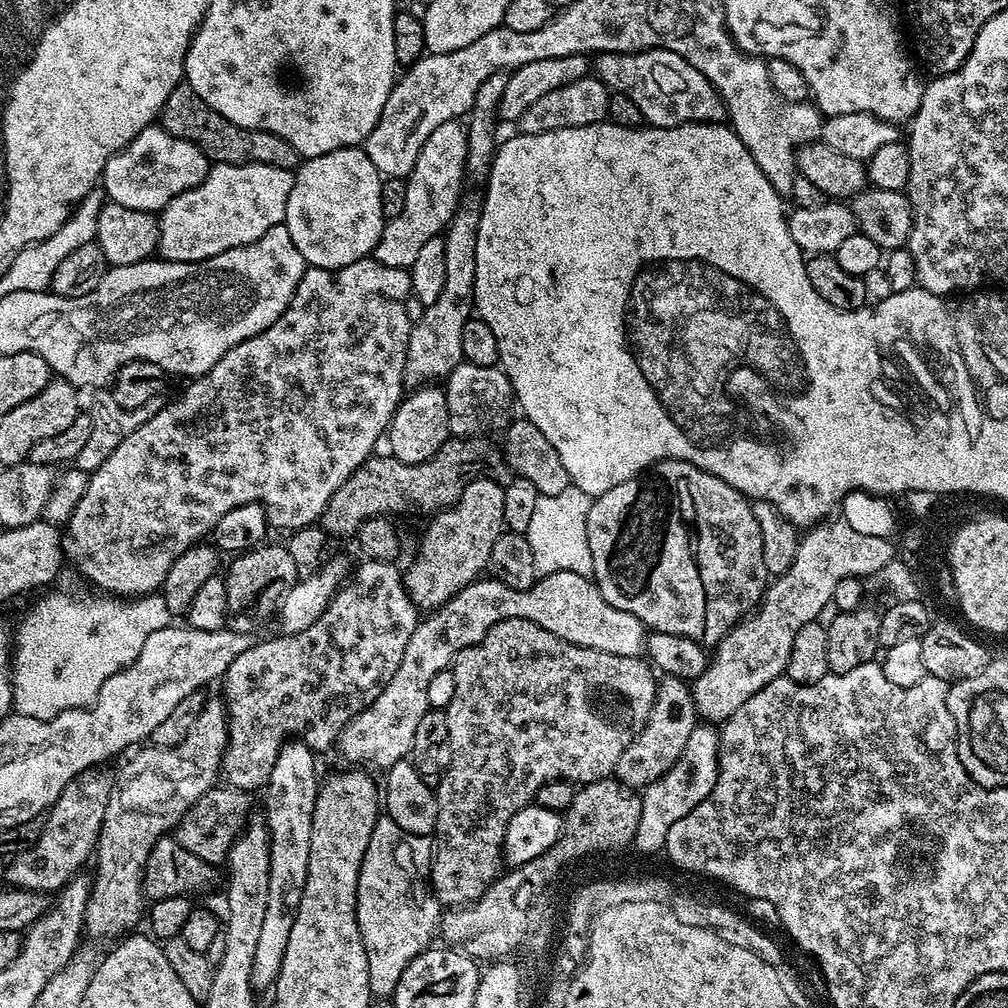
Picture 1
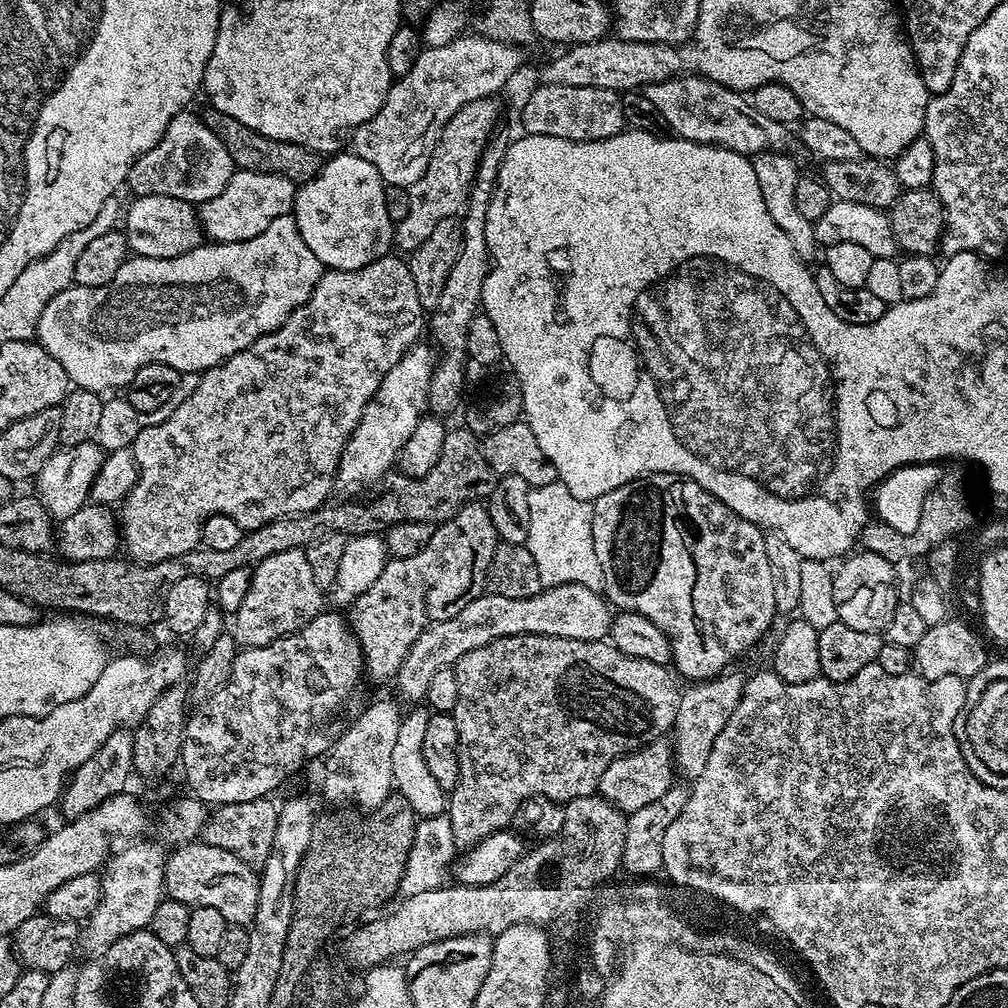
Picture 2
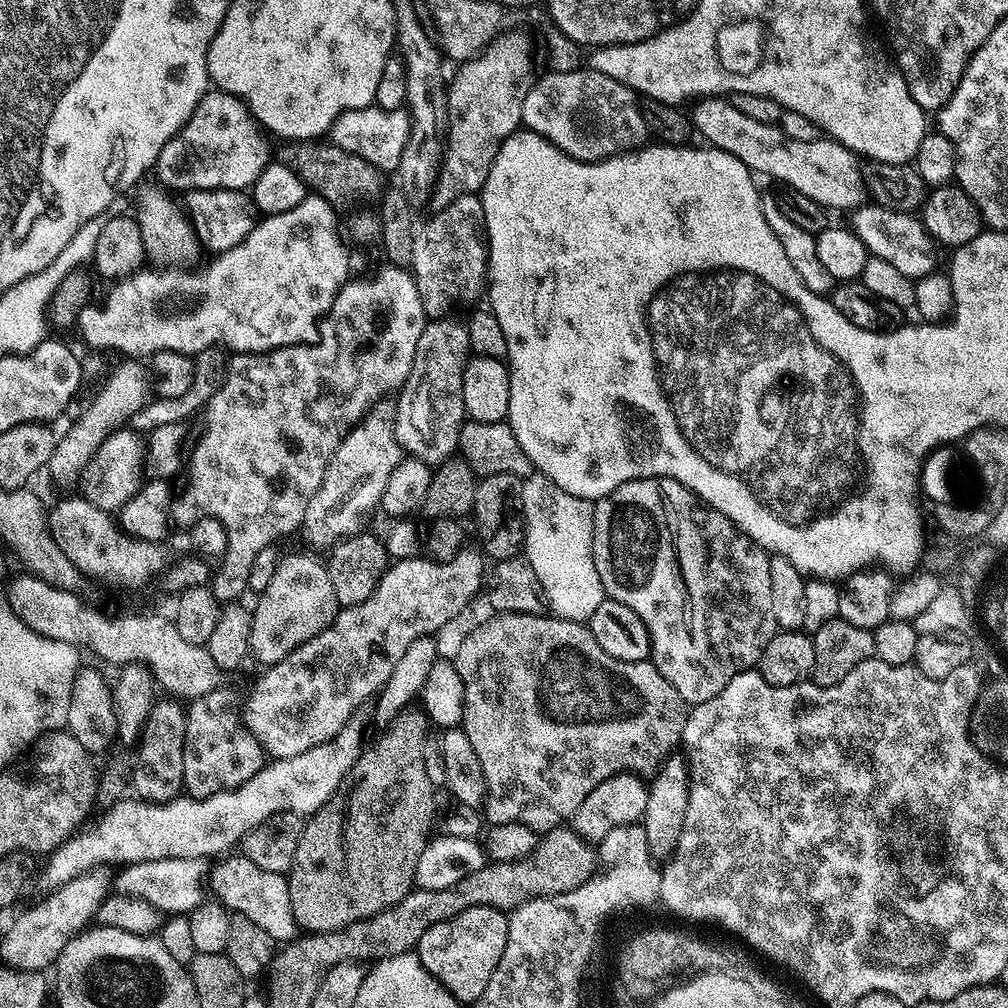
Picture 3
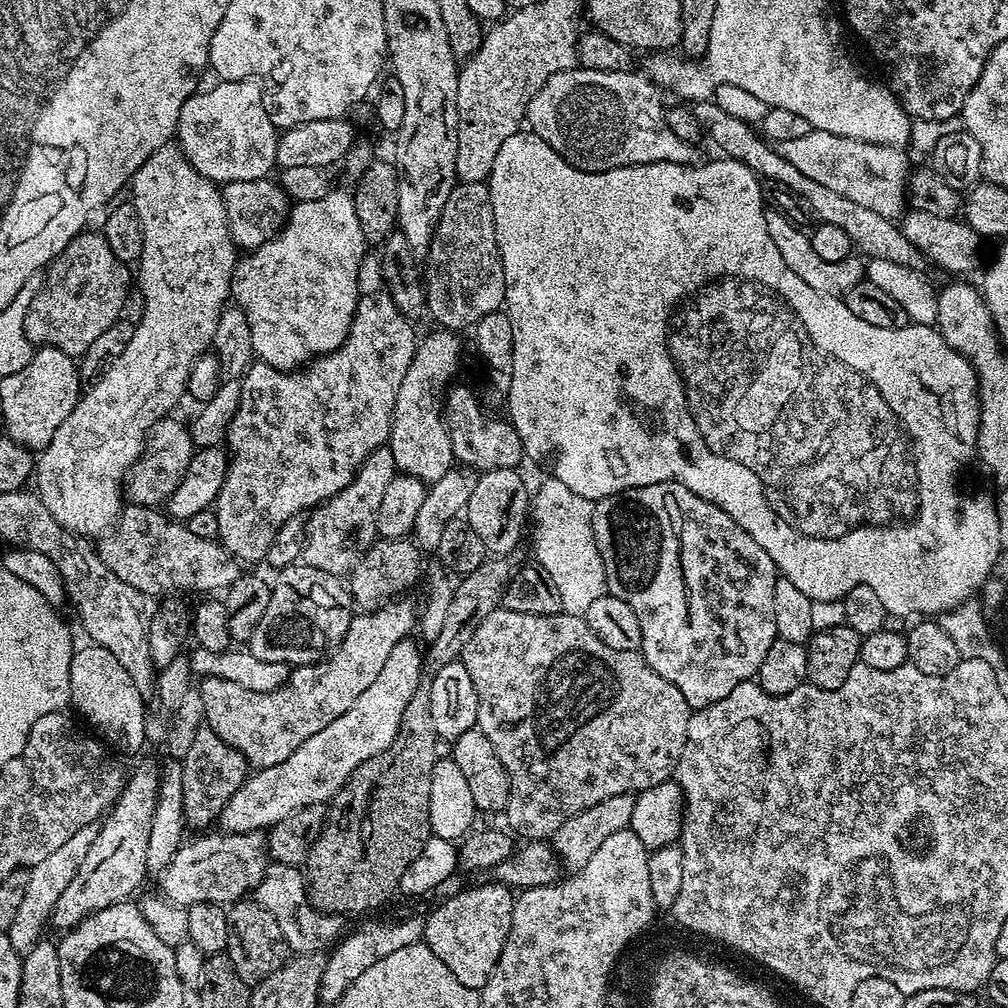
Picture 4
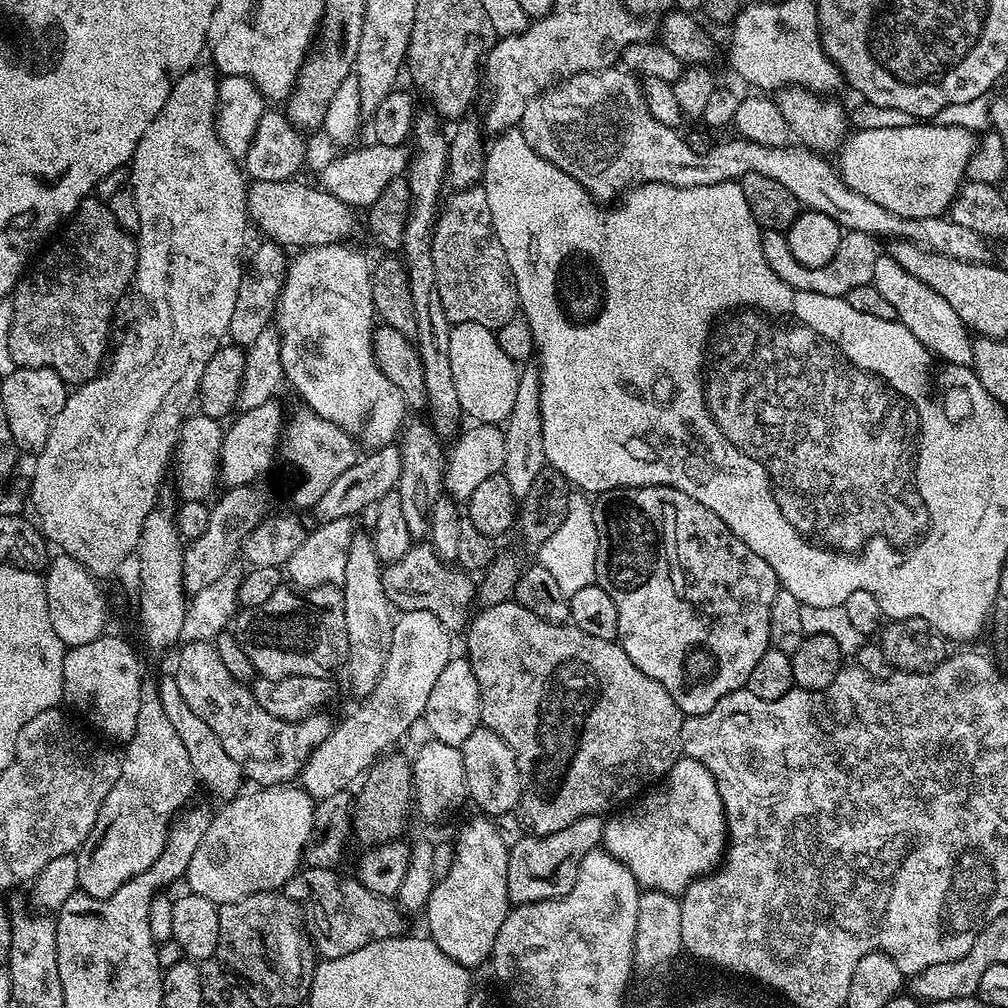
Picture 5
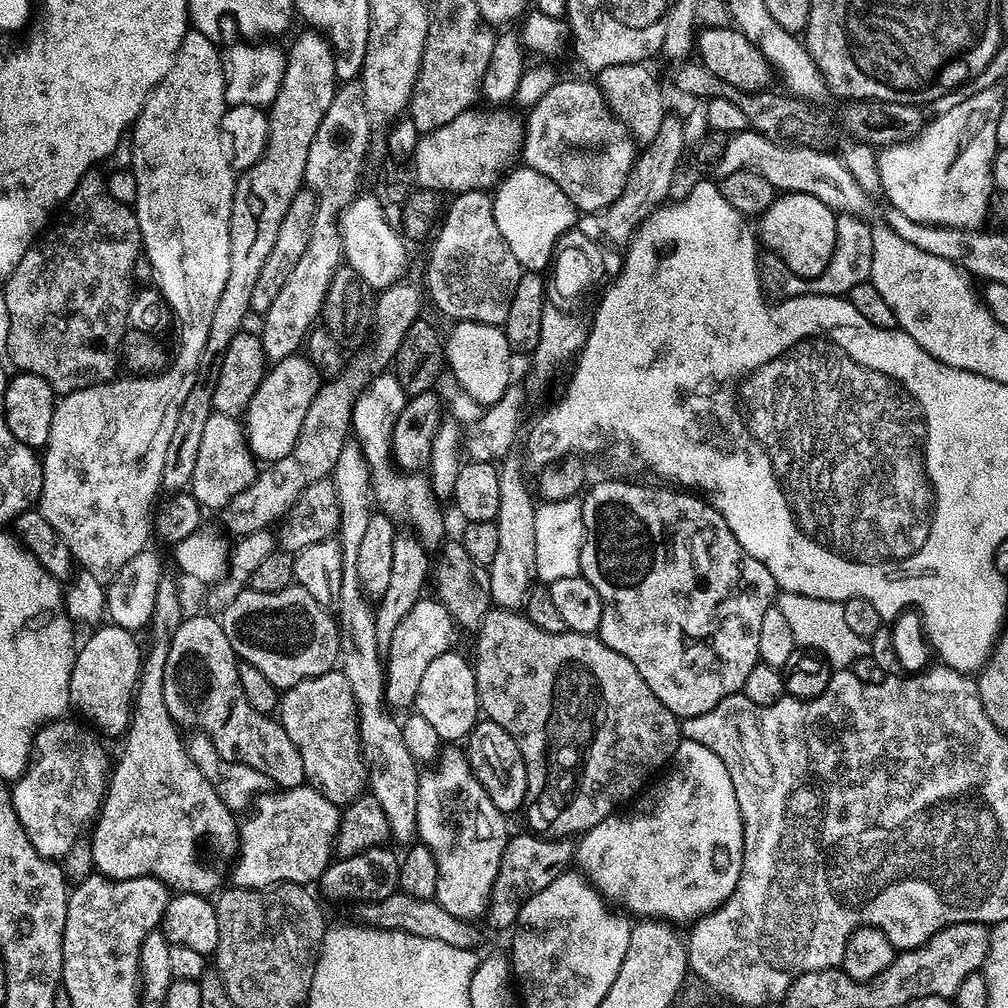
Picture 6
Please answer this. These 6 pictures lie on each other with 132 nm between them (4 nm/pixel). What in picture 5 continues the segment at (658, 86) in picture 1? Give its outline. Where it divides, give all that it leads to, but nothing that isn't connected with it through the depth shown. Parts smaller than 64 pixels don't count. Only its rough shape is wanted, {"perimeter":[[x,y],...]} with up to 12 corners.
{"perimeter":[[956,124],[853,131],[840,177],[902,218],[943,216],[974,136]]}

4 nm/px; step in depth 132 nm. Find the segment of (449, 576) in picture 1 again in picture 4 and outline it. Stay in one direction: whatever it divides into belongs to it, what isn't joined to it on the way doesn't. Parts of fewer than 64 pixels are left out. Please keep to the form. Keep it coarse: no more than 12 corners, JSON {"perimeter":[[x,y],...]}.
{"perimeter":[[408,598],[353,615],[273,692],[205,676],[203,723],[253,769],[342,718],[411,637]]}

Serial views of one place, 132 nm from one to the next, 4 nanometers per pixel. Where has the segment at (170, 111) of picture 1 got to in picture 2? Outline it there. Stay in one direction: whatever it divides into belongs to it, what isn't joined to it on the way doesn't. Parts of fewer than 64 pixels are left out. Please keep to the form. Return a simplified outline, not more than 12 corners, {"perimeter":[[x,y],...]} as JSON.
{"perimeter":[[211,106],[202,119],[237,169],[290,178],[320,172],[322,156],[266,138]]}

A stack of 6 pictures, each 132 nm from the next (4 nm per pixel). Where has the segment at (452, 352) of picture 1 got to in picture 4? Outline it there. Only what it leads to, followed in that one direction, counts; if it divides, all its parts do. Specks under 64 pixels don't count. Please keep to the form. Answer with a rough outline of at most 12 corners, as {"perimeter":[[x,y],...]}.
{"perimeter":[[375,448],[307,517],[303,563],[350,573],[398,469]]}

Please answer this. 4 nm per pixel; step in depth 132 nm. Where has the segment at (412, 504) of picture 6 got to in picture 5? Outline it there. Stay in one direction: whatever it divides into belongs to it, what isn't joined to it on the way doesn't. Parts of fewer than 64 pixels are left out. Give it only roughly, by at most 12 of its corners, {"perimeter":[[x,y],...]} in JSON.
{"perimeter":[[297,251],[276,306],[284,380],[377,450],[406,422],[372,357],[370,264]]}

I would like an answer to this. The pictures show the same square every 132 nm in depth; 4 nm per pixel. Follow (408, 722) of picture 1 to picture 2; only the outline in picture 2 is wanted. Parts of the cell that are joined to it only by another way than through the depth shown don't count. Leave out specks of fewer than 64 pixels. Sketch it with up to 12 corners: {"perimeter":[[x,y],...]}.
{"perimeter":[[563,584],[534,598],[482,594],[418,638],[396,671],[405,705],[462,654],[498,638],[603,640],[613,609]]}

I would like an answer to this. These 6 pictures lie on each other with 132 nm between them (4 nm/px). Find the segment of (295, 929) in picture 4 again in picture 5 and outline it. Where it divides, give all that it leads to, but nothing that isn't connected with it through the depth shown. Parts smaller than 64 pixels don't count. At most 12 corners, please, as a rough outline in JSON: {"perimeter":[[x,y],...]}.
{"perimeter":[[305,867],[317,957],[403,935],[391,897],[340,870]]}

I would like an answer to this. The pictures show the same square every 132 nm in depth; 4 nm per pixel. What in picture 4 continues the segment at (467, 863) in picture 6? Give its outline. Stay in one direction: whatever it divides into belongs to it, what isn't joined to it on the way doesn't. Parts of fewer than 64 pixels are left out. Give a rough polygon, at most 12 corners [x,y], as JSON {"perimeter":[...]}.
{"perimeter":[[476,884],[424,921],[423,943],[462,986],[490,978],[513,889]]}

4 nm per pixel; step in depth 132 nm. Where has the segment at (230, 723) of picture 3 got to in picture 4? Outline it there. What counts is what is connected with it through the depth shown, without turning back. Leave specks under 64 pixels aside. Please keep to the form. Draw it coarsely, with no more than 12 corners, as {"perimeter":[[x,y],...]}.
{"perimeter":[[201,726],[179,761],[184,818],[214,824],[250,765]]}

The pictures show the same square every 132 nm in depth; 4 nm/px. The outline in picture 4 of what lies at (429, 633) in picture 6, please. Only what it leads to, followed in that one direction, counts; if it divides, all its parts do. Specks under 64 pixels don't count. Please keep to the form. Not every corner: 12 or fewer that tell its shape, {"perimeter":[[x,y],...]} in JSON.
{"perimeter":[[405,638],[342,718],[253,771],[226,832],[327,805],[390,746],[424,671]]}

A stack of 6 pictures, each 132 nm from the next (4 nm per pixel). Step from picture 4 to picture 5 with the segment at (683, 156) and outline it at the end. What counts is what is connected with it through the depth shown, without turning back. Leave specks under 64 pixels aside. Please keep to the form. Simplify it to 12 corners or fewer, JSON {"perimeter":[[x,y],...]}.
{"perimeter":[[611,66],[535,96],[519,129],[597,202],[641,184],[774,178],[841,229],[983,264],[947,215],[902,218],[803,146],[694,154]]}

